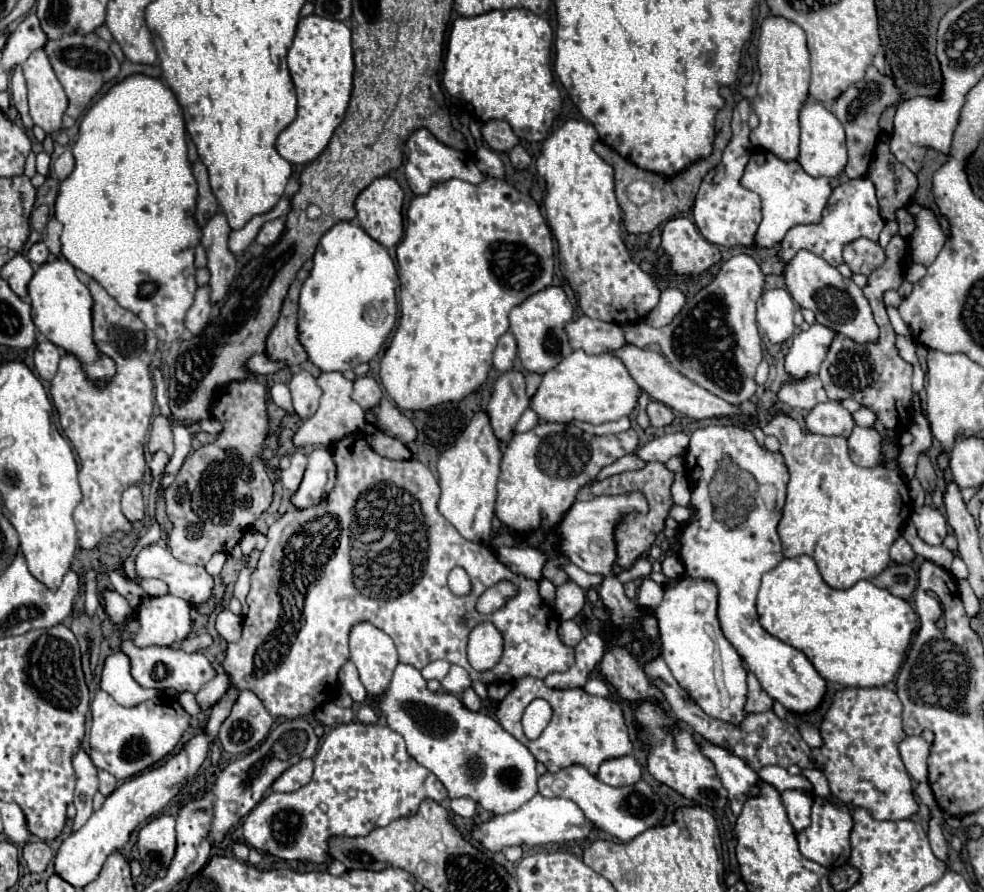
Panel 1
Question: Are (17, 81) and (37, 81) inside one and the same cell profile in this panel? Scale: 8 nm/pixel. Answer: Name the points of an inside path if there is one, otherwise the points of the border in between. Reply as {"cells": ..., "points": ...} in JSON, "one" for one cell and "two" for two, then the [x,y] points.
{"cells":"two","points":[[21,65],[23,75],[25,76],[27,82],[27,101],[29,106],[29,115],[32,117],[33,123],[35,125]]}

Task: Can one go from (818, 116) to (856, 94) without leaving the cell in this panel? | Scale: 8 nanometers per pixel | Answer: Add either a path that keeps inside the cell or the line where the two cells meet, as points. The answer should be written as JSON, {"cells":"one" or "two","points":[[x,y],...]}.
{"cells":"two","points":[[828,106],[832,114],[835,114],[836,118],[842,123],[845,130],[848,159],[842,174]]}

